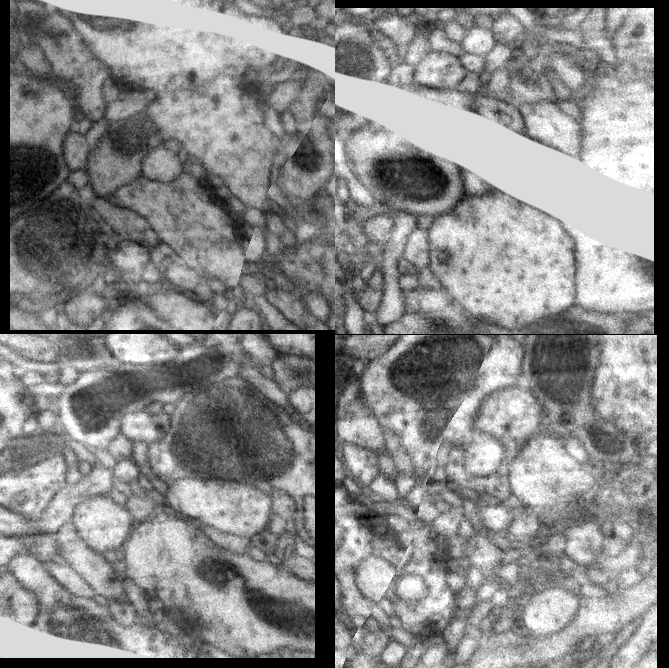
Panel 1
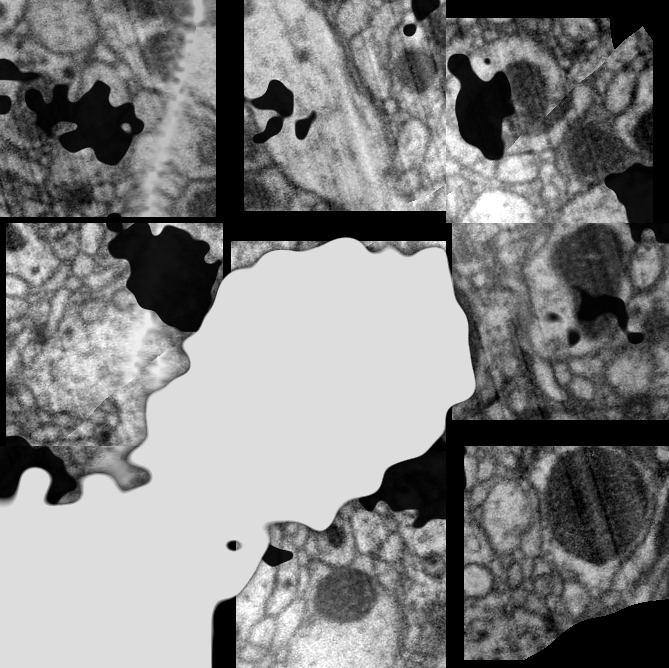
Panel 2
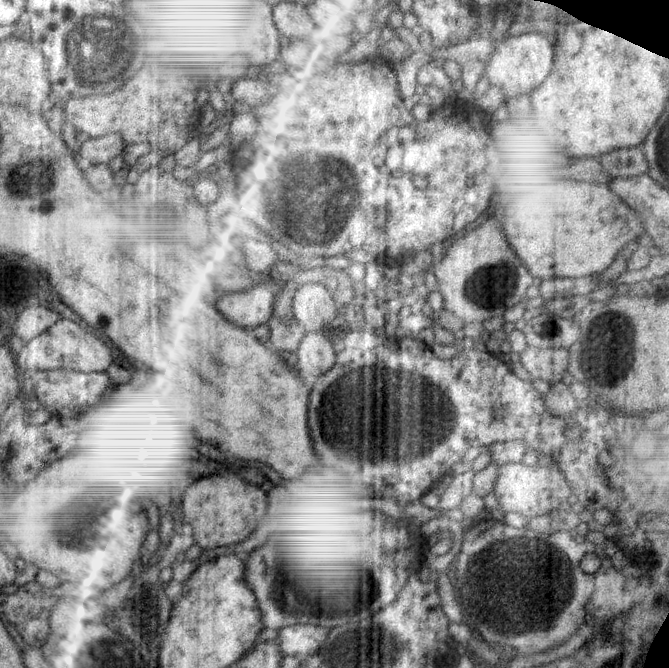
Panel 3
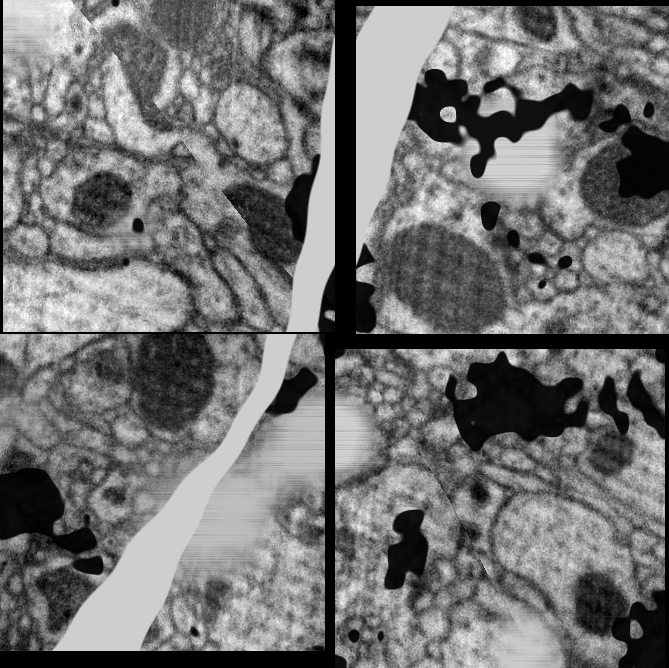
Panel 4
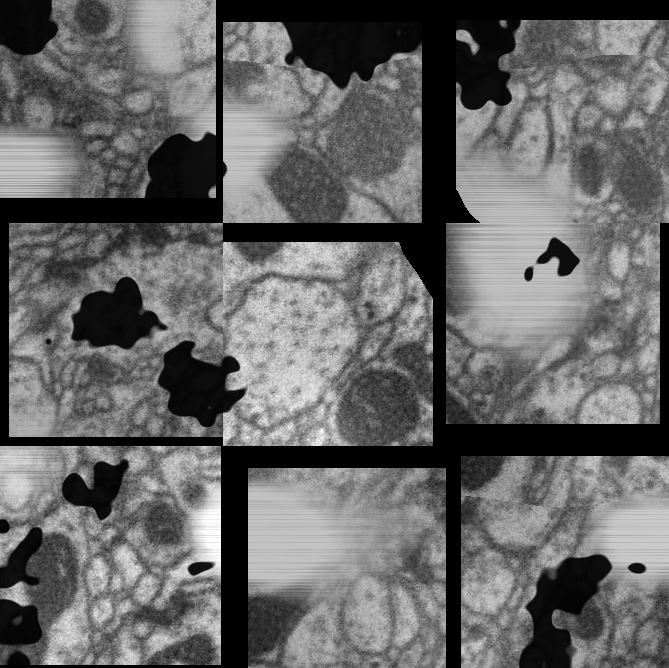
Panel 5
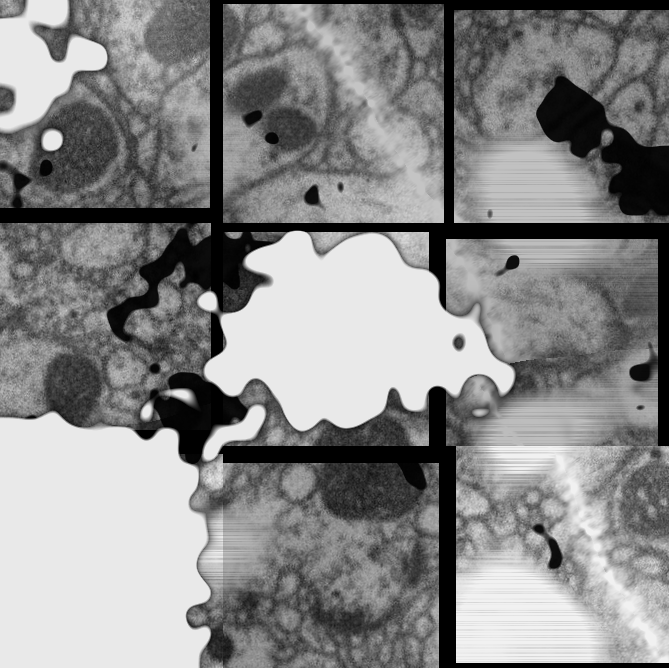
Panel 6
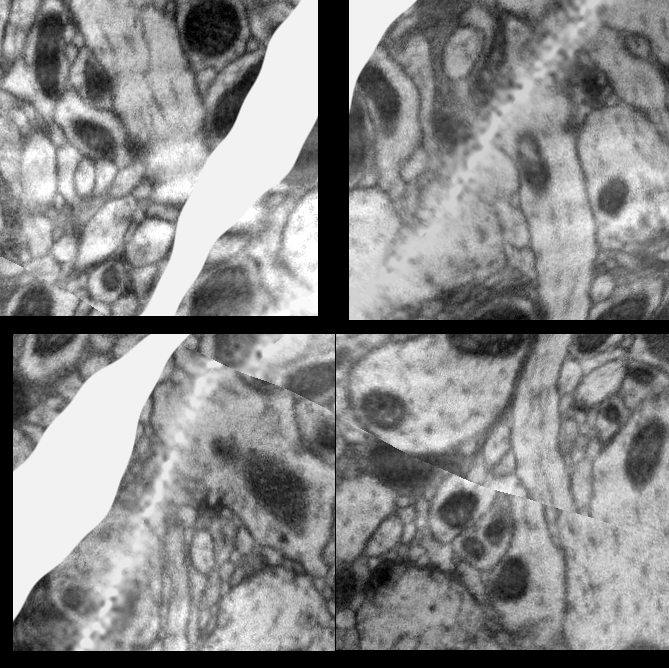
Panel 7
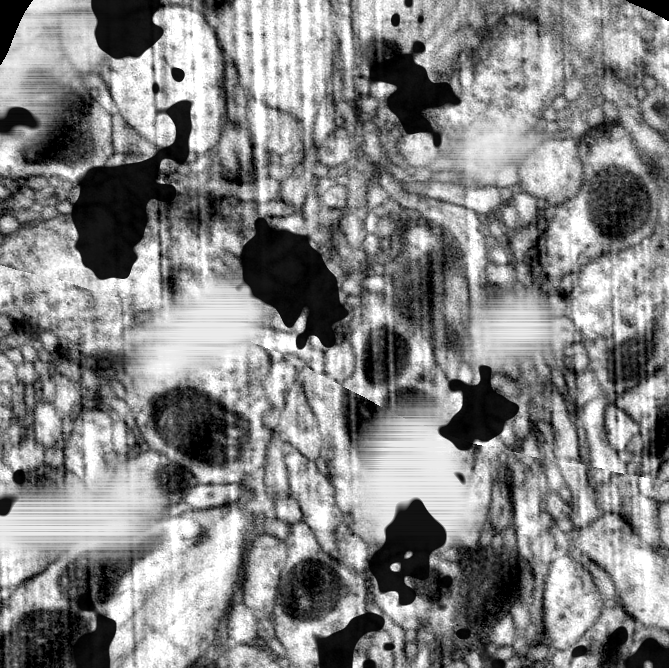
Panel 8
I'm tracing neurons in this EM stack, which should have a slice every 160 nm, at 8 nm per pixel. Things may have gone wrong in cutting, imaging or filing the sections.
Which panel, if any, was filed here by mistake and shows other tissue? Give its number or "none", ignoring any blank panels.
7

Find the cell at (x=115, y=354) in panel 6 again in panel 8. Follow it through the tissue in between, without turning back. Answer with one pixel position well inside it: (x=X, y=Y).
(x=419, y=148)

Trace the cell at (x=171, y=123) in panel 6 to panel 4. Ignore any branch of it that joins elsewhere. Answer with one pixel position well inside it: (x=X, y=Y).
(x=308, y=63)

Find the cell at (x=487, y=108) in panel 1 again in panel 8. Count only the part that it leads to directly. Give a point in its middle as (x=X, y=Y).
(x=235, y=106)

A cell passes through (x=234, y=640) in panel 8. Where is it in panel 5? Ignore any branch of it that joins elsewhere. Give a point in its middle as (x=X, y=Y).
(x=649, y=640)

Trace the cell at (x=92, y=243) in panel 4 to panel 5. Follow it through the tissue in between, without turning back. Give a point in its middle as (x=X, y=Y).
(x=632, y=599)

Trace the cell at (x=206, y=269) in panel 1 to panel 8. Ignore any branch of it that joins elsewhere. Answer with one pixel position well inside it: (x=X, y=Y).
(x=89, y=454)

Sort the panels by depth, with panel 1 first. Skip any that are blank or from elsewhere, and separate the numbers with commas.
1, 5, 8, 4, 2, 3, 6

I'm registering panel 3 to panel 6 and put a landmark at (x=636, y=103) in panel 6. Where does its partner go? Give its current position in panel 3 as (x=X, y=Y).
(x=1, y=460)

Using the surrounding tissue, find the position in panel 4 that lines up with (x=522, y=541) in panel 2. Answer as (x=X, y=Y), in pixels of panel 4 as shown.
(x=646, y=259)

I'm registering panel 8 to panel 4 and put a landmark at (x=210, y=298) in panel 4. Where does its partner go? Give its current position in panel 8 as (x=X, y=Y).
(x=290, y=452)

